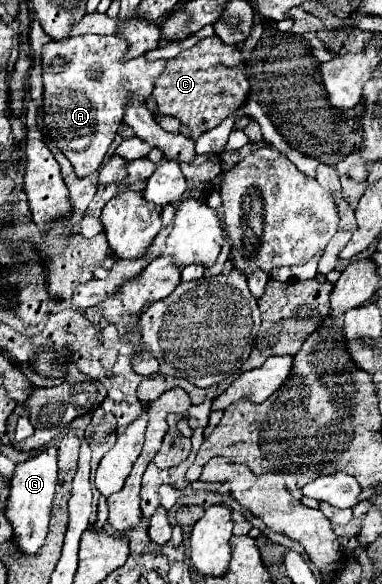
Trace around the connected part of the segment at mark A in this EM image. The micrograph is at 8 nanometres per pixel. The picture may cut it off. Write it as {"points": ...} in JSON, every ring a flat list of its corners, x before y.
{"points":[[77,36,65,42,49,42,43,48,45,82,45,128,49,138,69,158,79,178,99,170,103,158,117,136,129,94,147,98,153,92,153,80,163,72,165,62,147,62,143,56,121,64,127,44,119,36]]}

